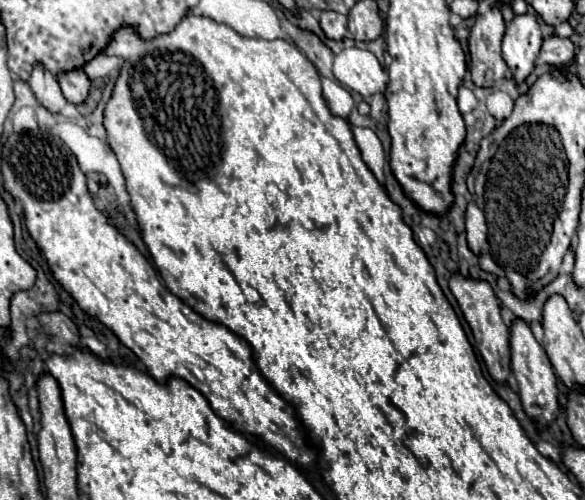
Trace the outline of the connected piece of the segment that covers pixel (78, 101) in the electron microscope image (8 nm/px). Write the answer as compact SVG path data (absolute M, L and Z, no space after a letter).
M74 69L60 75L58 83L64 97L74 105L82 105L90 93L90 77L82 69Z

